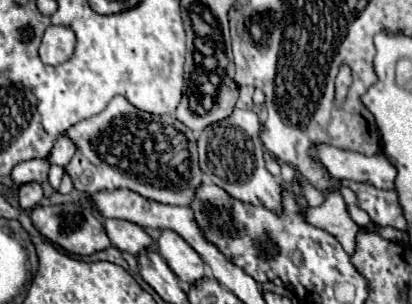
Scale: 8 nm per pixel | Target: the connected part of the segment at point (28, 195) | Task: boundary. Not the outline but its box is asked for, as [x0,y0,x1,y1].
[20,183,42,211]

